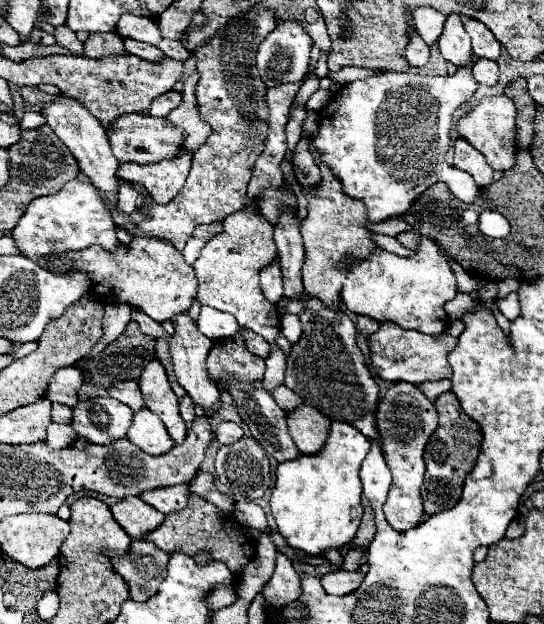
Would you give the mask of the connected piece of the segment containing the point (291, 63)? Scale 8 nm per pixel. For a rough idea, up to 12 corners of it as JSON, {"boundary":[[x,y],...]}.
{"boundary":[[280,23],[258,47],[266,87],[300,81],[312,39]]}

